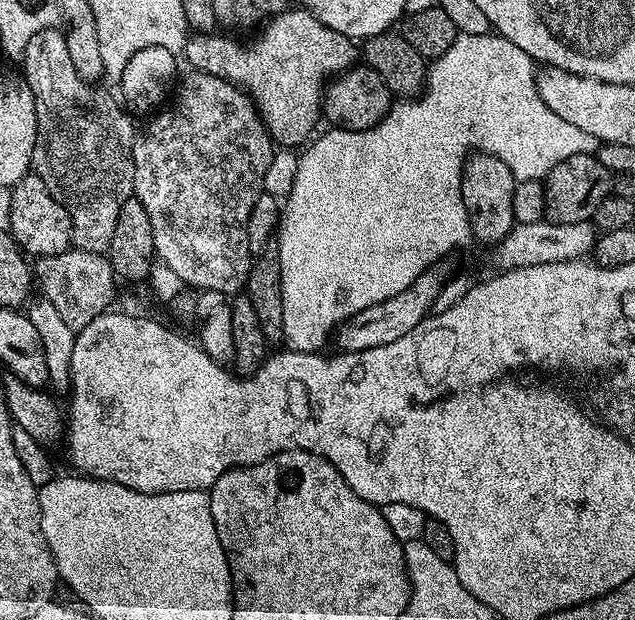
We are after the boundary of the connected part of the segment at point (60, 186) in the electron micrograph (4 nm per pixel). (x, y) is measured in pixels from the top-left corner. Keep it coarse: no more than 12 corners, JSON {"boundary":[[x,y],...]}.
{"boundary":[[67,36],[23,54],[32,169],[72,245],[107,254],[133,196],[129,114],[78,75]]}

